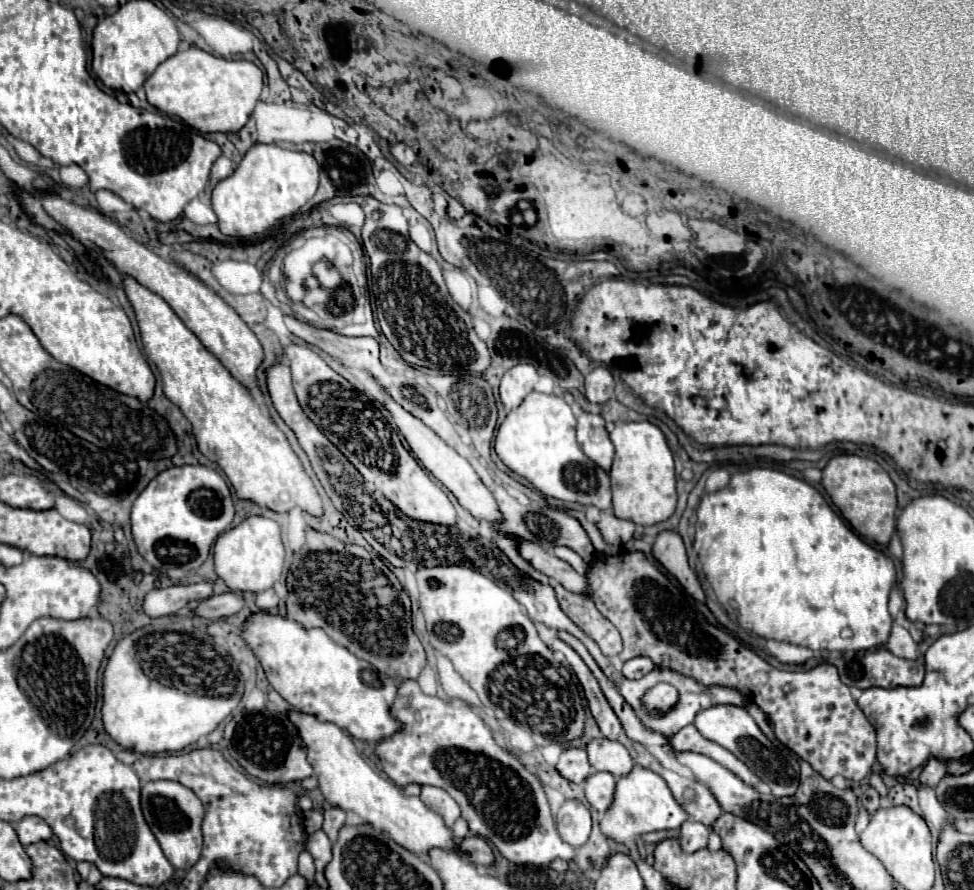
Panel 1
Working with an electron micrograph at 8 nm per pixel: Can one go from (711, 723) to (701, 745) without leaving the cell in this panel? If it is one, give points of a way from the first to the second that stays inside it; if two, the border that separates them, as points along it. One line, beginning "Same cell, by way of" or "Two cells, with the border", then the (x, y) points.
Two cells, with the border (694, 724), (707, 740), (723, 746), (723, 748), (737, 756), (741, 762)

